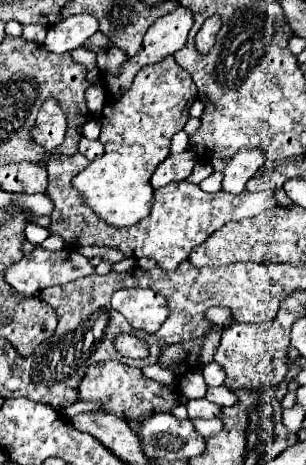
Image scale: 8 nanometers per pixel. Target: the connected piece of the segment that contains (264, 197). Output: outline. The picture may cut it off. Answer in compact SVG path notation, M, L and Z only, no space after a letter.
M52 99L44 101L44 105L40 107L40 113L38 113L38 121L32 129L32 139L36 143L40 143L48 153L48 157L44 159L44 167L48 171L46 195L54 203L54 211L50 213L48 233L62 237L66 249L80 249L80 247L90 247L90 245L116 247L126 257L134 257L134 259L150 257L160 265L160 269L172 271L180 265L180 261L188 259L190 251L196 245L204 243L224 223L254 217L260 211L264 211L268 207L268 203L272 203L272 197L266 191L256 191L256 193L242 191L240 195L230 195L226 191L206 193L198 185L192 185L188 181L176 181L172 185L166 185L166 187L160 187L154 191L152 213L144 221L140 221L132 227L122 227L122 229L110 227L104 221L100 221L100 217L96 217L88 207L84 207L80 201L80 195L72 189L72 183L70 183L72 177L76 173L80 173L90 161L80 153L76 153L76 155L58 155L56 153L56 147L62 145L64 133L66 133L66 117L60 111L58 103Z

